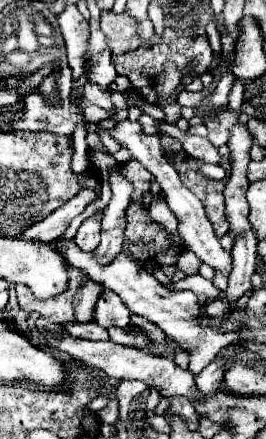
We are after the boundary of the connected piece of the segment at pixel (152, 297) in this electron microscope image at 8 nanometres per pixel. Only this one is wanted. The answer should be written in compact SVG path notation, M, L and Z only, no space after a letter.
M72 239L72 241L52 243L52 245L54 245L60 253L64 253L64 259L66 259L72 267L88 273L94 281L100 281L106 289L118 293L120 299L124 301L124 305L128 305L128 309L130 309L132 313L150 319L150 321L156 323L170 339L178 341L178 343L192 355L188 369L190 369L192 373L196 373L196 375L220 353L222 347L226 347L226 345L230 345L230 343L234 343L234 341L238 341L238 339L248 339L248 337L250 337L250 333L244 331L244 329L240 329L240 331L220 331L220 329L216 329L216 327L200 327L200 321L202 321L206 315L202 313L200 303L198 303L198 297L196 297L192 291L174 291L174 289L162 287L162 285L156 281L156 277L152 277L142 265L134 263L134 261L132 261L130 257L126 257L124 253L120 253L114 263L110 263L110 265L100 265L100 263L96 261L96 257L94 257L94 251L92 251L92 253L84 253L84 251L76 249L74 239Z

